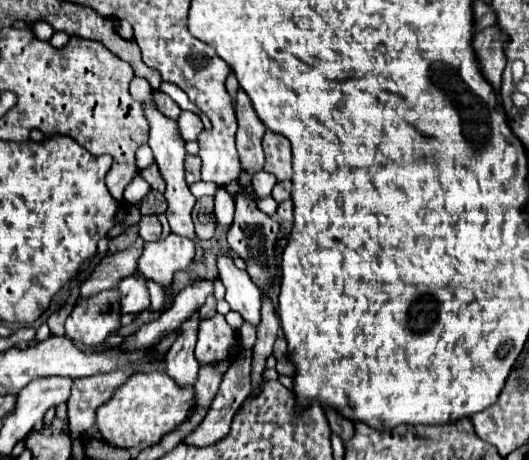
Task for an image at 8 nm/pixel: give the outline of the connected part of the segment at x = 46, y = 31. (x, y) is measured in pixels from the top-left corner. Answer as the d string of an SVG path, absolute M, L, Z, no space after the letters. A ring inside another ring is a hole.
M41 19L31 25L31 31L33 31L33 35L35 35L37 39L41 39L41 41L49 41L51 35L55 33L53 27L51 27L47 21L41 21Z

